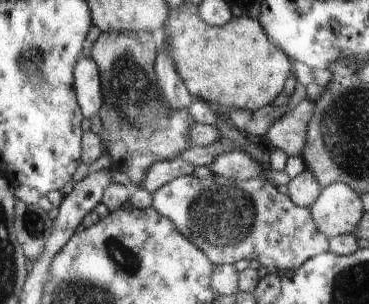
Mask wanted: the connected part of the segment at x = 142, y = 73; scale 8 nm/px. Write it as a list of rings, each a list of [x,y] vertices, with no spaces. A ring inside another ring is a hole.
[[[149,31],[101,32],[91,48],[91,58],[98,66],[101,79],[103,106],[98,114],[101,116],[100,140],[103,147],[111,152],[112,168],[125,172],[132,184],[141,186],[151,164],[177,157],[179,152],[189,146],[189,130],[194,122],[188,110],[167,110],[160,93],[160,83],[155,78],[155,46]]]

